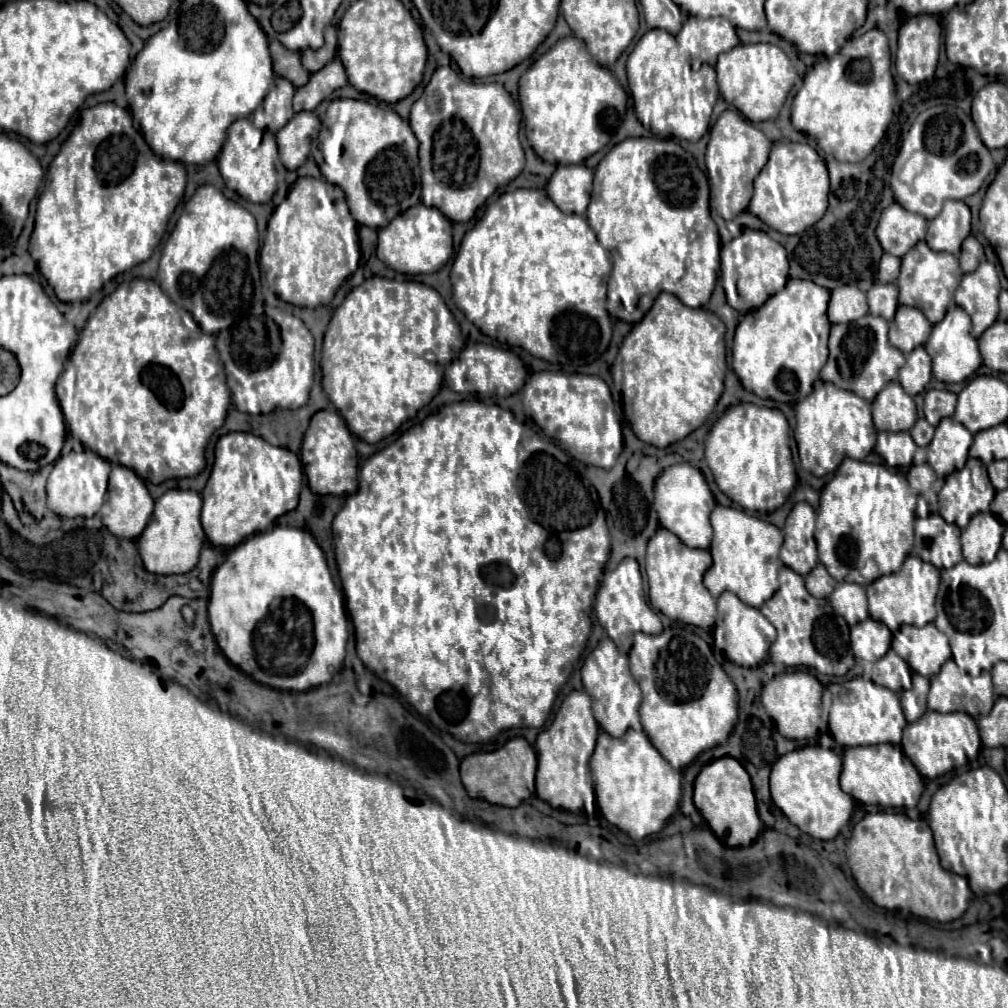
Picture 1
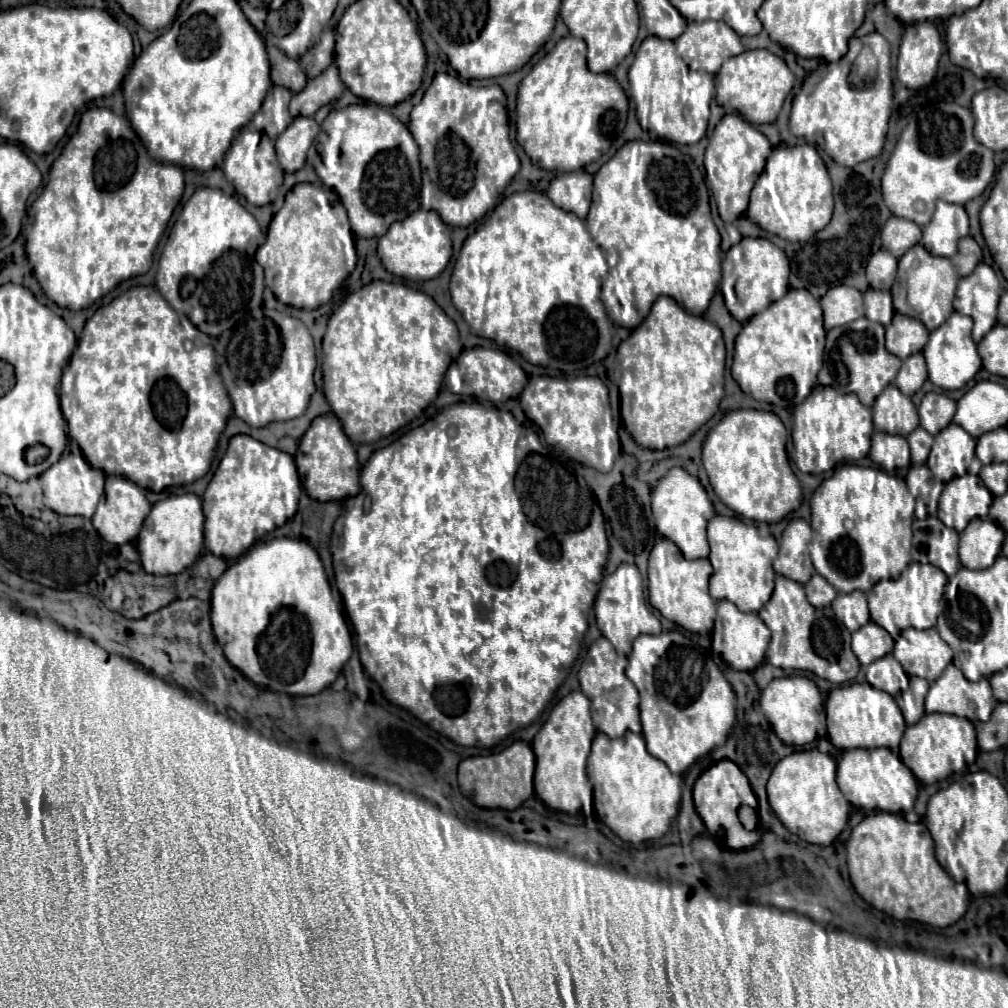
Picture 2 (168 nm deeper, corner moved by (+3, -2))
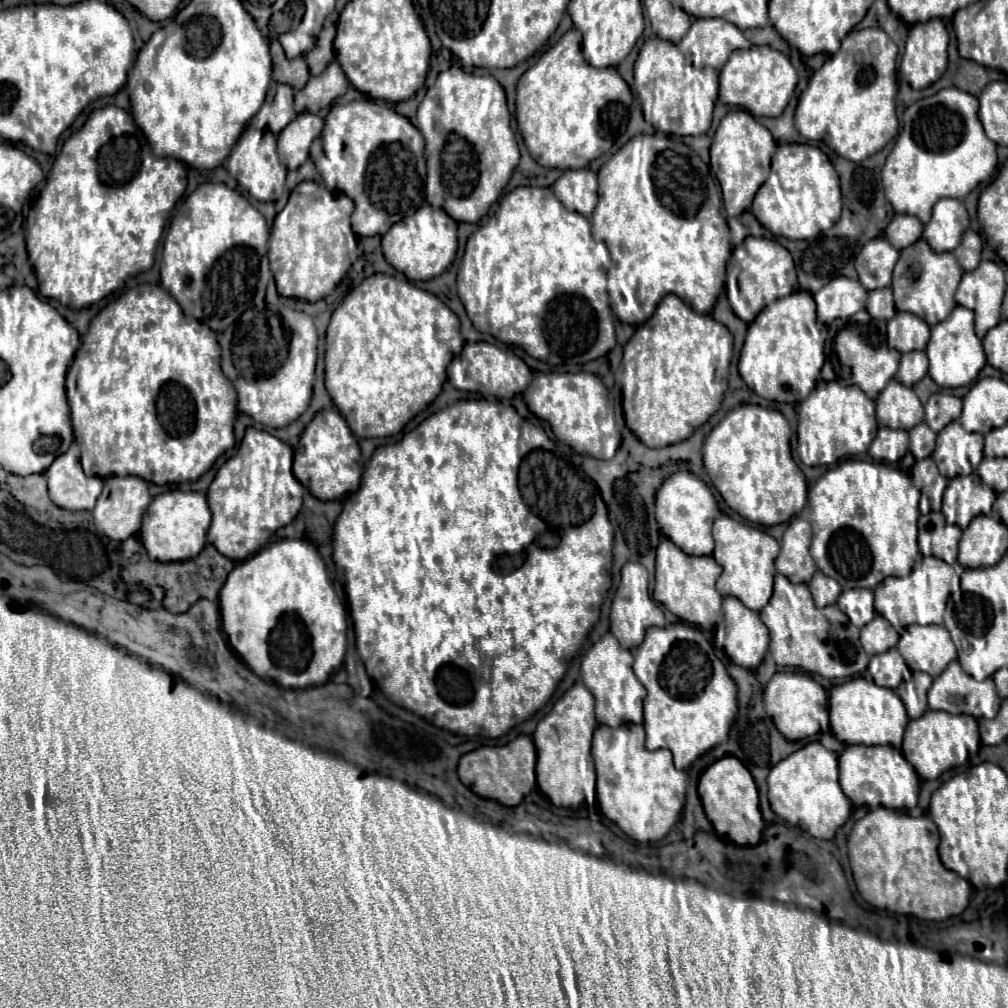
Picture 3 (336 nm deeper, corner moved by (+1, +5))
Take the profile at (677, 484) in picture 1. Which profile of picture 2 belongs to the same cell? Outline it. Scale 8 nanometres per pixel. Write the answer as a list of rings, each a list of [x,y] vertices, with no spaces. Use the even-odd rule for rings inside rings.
[[[672,468],[652,490],[652,514],[657,532],[664,538],[672,540],[680,548],[680,552],[684,552],[686,560],[708,556],[706,524],[714,516],[714,508],[698,478],[690,476],[682,468]]]

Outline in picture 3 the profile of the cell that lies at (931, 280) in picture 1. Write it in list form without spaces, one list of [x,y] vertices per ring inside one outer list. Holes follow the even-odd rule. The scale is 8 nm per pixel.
[[[924,239],[916,241],[914,245],[900,251],[900,259],[894,267],[894,279],[892,279],[892,291],[894,291],[894,303],[898,311],[910,311],[918,317],[922,317],[928,325],[936,325],[944,321],[952,309],[956,307],[954,293],[962,277],[962,269],[956,263],[956,257],[952,253],[934,253],[930,245],[926,245]]]

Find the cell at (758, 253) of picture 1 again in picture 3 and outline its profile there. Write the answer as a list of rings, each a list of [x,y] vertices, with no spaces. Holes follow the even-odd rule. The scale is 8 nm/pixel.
[[[746,237],[744,245],[734,247],[728,261],[728,279],[726,295],[732,305],[732,311],[746,323],[750,323],[768,303],[790,295],[796,289],[796,269],[792,255],[780,243],[764,237]],[[744,261],[744,263],[742,263]],[[750,311],[750,313],[748,313]]]

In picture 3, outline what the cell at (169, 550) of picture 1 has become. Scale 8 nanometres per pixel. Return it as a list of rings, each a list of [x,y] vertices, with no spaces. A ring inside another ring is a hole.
[[[175,489],[154,497],[150,509],[146,509],[146,517],[142,519],[140,541],[146,547],[148,557],[152,561],[160,563],[186,561],[202,551],[208,529],[210,529],[210,508],[206,495],[198,491]]]

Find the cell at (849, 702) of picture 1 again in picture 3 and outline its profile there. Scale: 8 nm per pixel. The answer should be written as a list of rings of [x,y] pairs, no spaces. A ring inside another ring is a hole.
[[[858,677],[832,687],[828,691],[828,706],[830,730],[838,741],[848,745],[892,745],[900,749],[908,713],[904,709],[904,703],[892,689]]]

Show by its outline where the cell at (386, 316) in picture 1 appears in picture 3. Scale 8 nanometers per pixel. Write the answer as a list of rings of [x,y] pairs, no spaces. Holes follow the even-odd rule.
[[[374,273],[372,277],[366,277],[358,287],[354,287],[350,291],[350,295],[332,313],[330,325],[326,329],[326,389],[332,397],[334,405],[338,407],[338,411],[342,413],[342,417],[346,419],[346,423],[350,425],[352,433],[358,439],[364,439],[364,437],[390,437],[390,435],[400,433],[404,429],[404,425],[416,413],[420,413],[428,403],[432,403],[438,397],[438,393],[442,391],[442,383],[446,381],[446,367],[462,351],[463,345],[464,340],[460,337],[458,317],[436,295],[432,295],[424,289],[418,289],[410,281],[396,279],[396,277],[390,277],[390,275],[382,275],[382,273]]]

